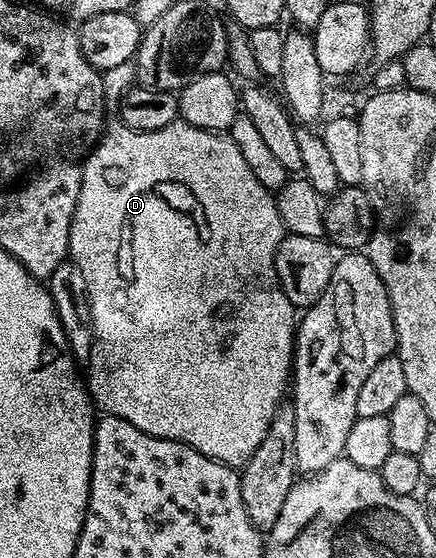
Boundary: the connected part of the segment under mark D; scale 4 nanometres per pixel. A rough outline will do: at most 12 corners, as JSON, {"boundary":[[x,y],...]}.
{"boundary":[[229,134],[82,164],[95,408],[235,469],[292,375]]}

